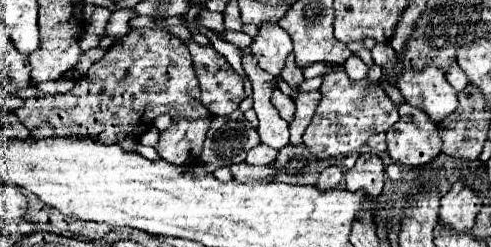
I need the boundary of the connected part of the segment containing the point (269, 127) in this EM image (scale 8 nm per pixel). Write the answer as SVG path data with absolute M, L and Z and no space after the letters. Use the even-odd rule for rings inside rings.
M244 49L244 51L246 51L246 59L242 59L242 67L254 87L252 97L254 97L254 111L260 121L257 128L260 141L274 149L280 149L282 145L288 145L290 133L288 133L288 121L284 121L278 111L274 109L274 105L270 103L270 89L272 89L270 81L274 77L270 77L266 71L258 69L258 63L254 61L254 55L250 53L250 49Z

